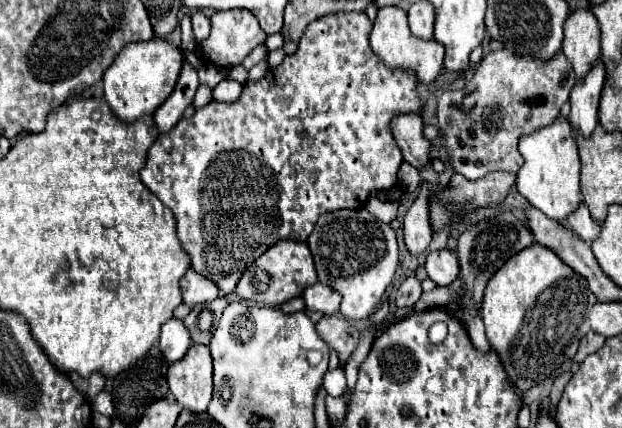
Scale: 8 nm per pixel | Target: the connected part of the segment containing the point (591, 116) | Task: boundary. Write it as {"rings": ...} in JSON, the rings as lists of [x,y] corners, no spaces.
{"rings":[[[599,60],[595,70],[587,74],[587,78],[579,80],[575,88],[571,90],[571,112],[569,112],[569,124],[573,134],[577,132],[587,138],[595,130],[597,122],[597,108],[599,108],[599,98],[601,98],[601,88],[605,82],[605,66]]]}

